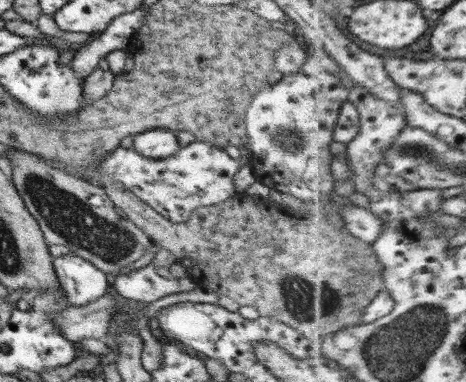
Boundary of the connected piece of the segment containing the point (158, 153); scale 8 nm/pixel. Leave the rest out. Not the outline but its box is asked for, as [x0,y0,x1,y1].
[132,129,180,159]

